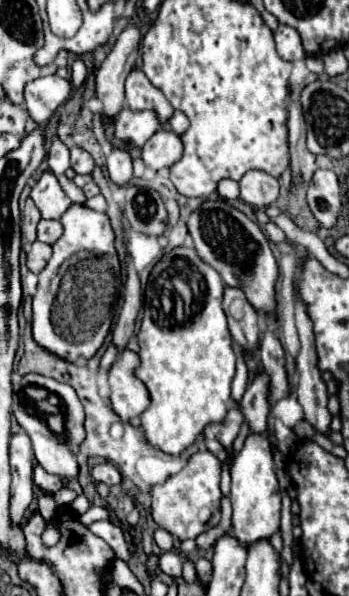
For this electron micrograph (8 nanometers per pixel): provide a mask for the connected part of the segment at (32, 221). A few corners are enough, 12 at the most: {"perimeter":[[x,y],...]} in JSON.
{"perimeter":[[28,197],[22,211],[22,235],[36,241],[40,211]]}

